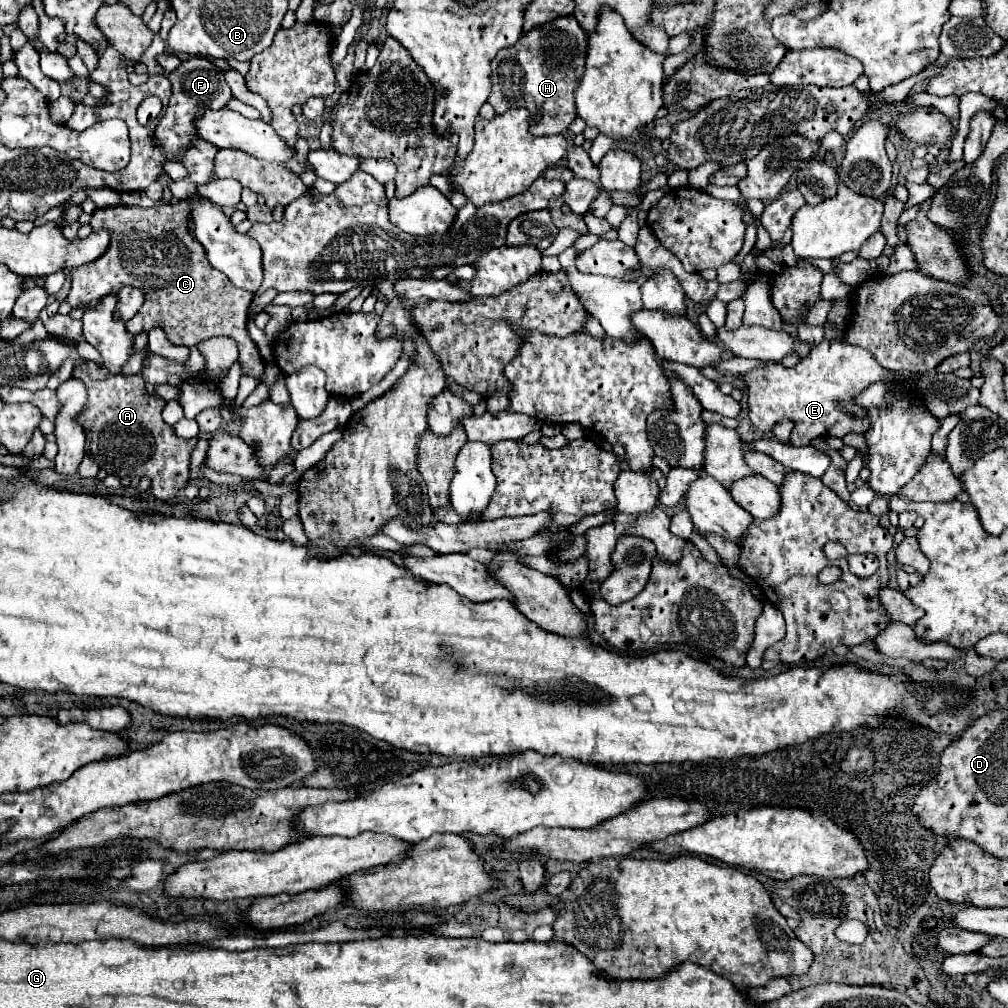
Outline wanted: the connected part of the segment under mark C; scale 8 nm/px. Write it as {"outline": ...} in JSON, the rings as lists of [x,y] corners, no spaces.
{"outline":[[[189,200],[153,208],[115,206],[95,210],[91,214],[91,226],[93,230],[111,230],[111,250],[107,250],[103,258],[71,272],[73,284],[67,302],[73,308],[81,308],[115,292],[117,284],[139,286],[139,290],[147,294],[147,302],[127,322],[127,332],[131,336],[149,332],[151,328],[163,328],[167,340],[177,346],[199,344],[211,336],[233,338],[239,348],[241,374],[261,380],[265,362],[247,332],[247,312],[253,294],[231,286],[225,274],[209,266],[203,246],[195,242],[187,230],[189,214]]]}

